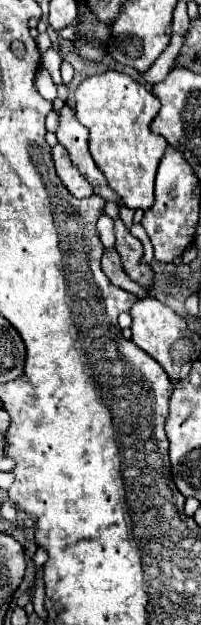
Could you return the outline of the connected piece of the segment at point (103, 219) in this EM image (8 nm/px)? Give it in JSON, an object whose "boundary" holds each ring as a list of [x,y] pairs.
{"boundary":[[[101,215],[97,221],[96,229],[98,229],[98,235],[100,235],[102,245],[104,247],[114,247],[114,220],[107,215]]]}

